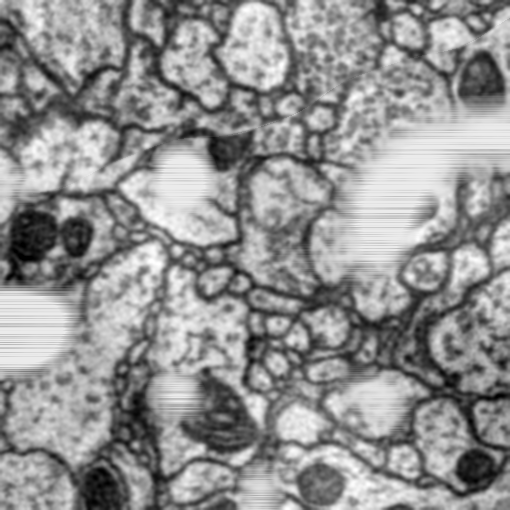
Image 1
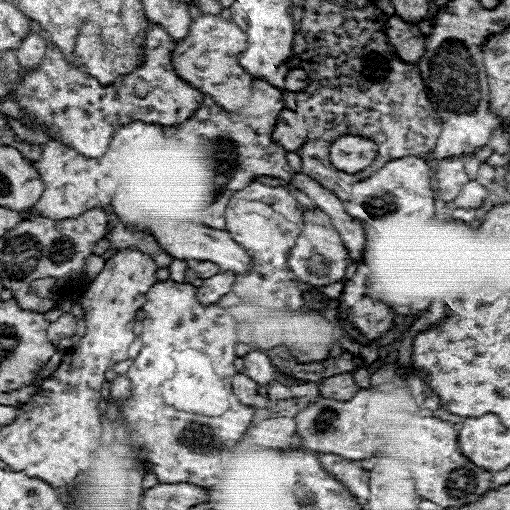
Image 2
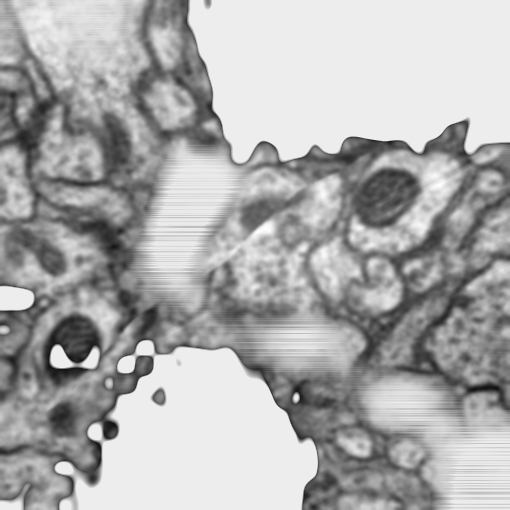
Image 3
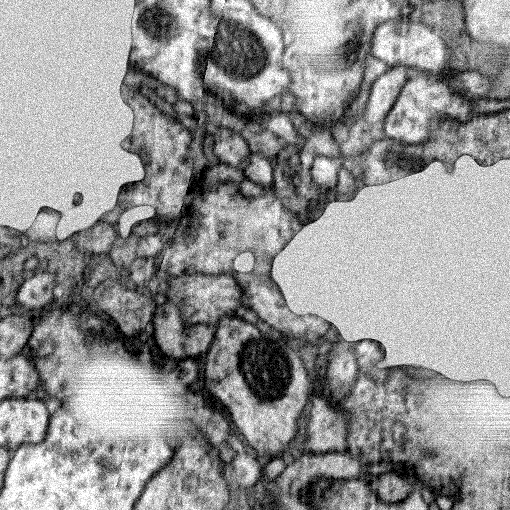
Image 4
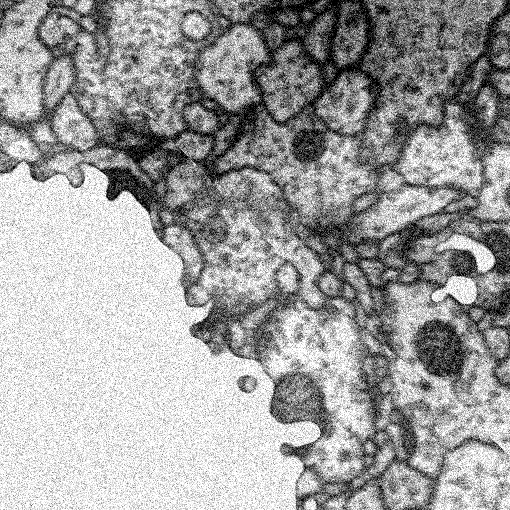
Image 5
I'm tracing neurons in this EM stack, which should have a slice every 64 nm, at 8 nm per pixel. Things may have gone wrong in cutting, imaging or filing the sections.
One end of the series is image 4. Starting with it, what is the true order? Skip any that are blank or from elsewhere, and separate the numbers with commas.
4, 3, 5, 1, 2

